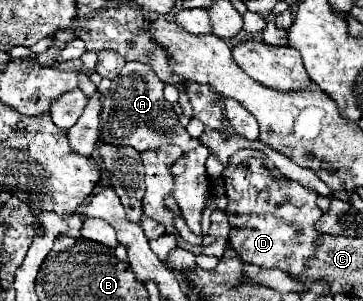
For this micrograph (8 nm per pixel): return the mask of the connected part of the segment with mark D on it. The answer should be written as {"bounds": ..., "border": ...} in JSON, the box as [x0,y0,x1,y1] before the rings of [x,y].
{"bounds":[223,157,323,277],"border":[[[255,157],[241,165],[225,167],[223,181],[229,199],[229,241],[239,257],[259,267],[279,267],[295,277],[307,271],[307,261],[317,253],[315,241],[323,235],[317,229],[317,221],[323,217],[323,211],[315,203],[319,193],[283,175],[275,177],[265,167],[265,161]]]}

